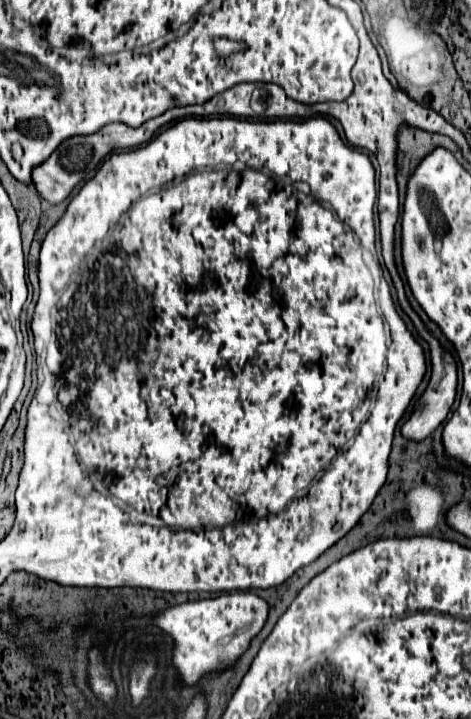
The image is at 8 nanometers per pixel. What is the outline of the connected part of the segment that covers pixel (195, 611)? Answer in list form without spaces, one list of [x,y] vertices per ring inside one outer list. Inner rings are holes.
[[[228,593],[228,595],[220,595],[216,599],[206,599],[206,601],[196,601],[196,603],[184,603],[178,607],[170,607],[166,609],[160,617],[156,617],[156,625],[168,633],[176,647],[174,647],[174,665],[180,671],[180,677],[186,685],[194,685],[200,683],[208,673],[218,673],[222,667],[232,665],[246,649],[250,639],[264,627],[268,617],[268,603],[264,599],[260,599],[254,593]]]

